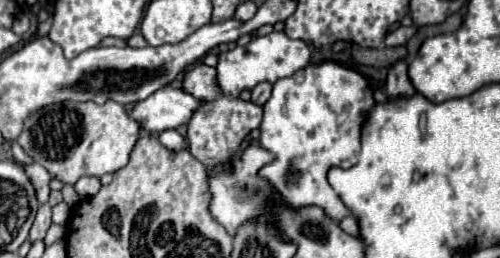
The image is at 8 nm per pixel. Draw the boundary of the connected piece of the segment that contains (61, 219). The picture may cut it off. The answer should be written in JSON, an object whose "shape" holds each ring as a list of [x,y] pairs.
{"shape":[[[60,202],[60,204],[56,204],[56,206],[52,208],[52,222],[54,222],[54,224],[66,228],[68,216],[70,216],[70,208],[68,208],[64,202]]]}

